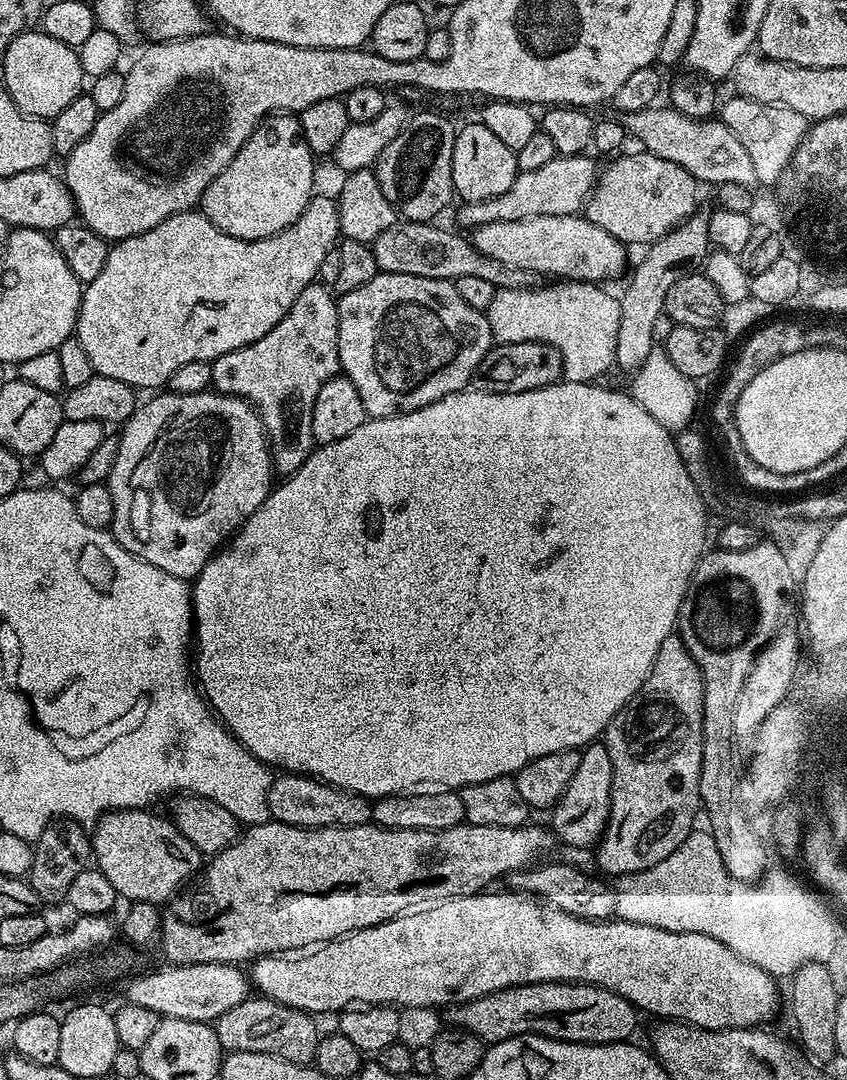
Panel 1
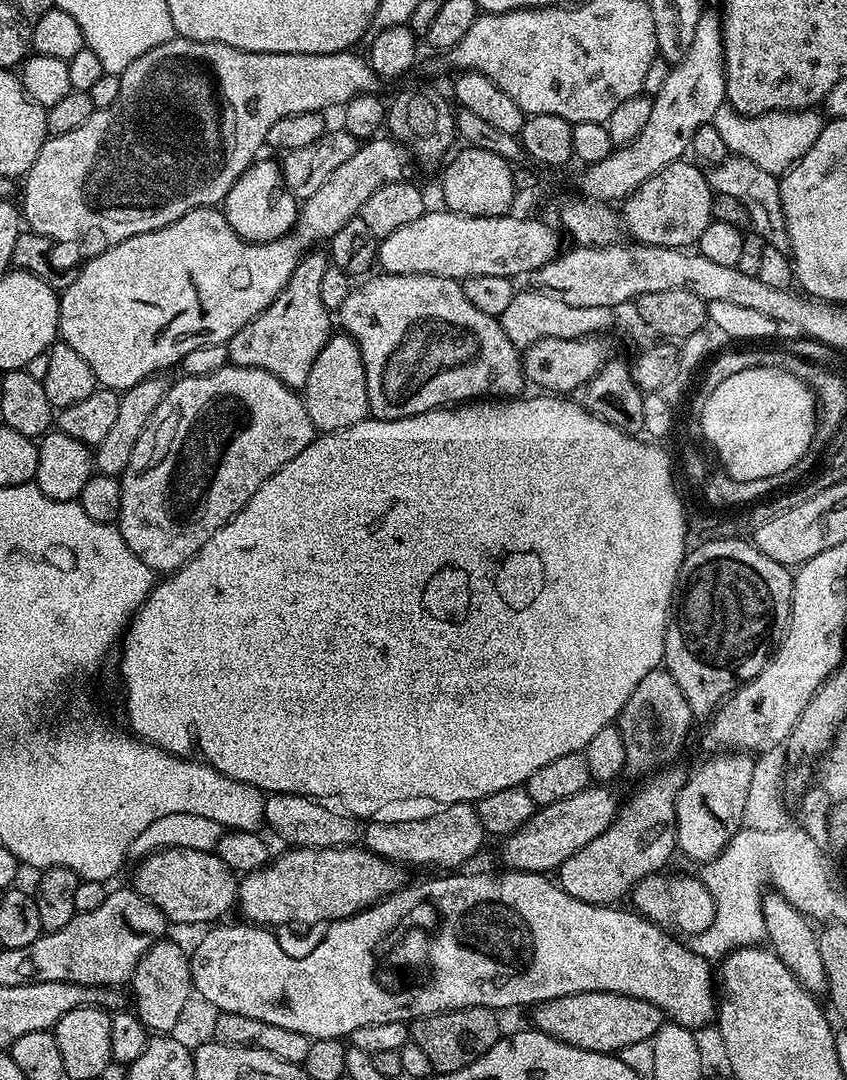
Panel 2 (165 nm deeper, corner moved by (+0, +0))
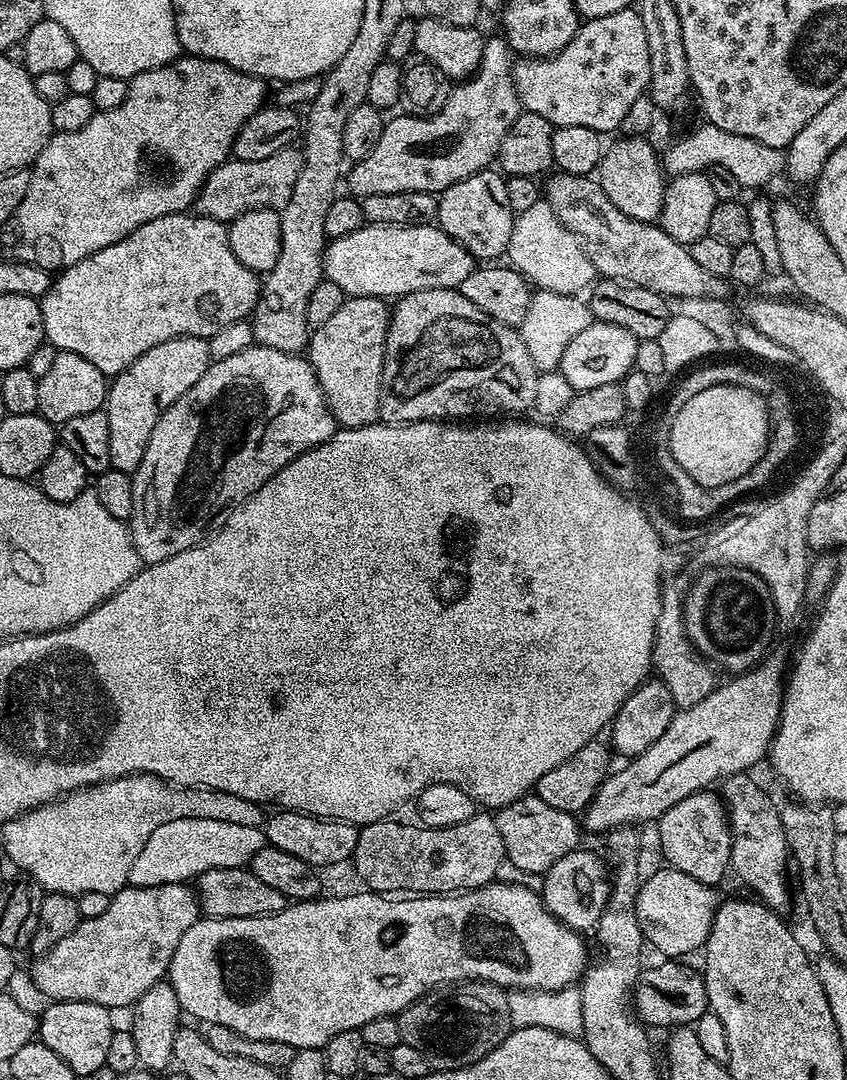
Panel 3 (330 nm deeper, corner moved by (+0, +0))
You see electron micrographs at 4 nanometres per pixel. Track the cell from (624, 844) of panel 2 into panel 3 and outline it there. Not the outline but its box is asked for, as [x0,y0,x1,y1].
[542,850,610,934]

